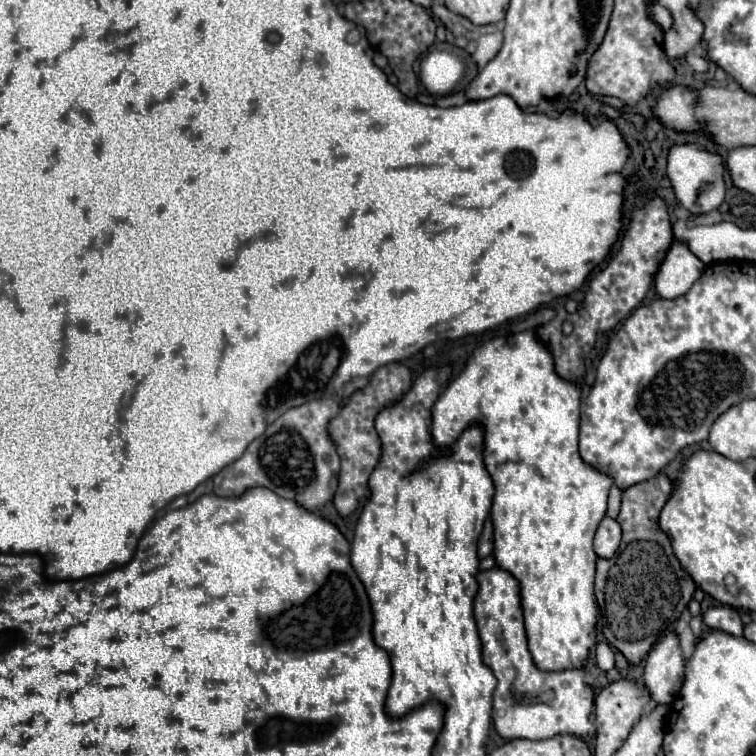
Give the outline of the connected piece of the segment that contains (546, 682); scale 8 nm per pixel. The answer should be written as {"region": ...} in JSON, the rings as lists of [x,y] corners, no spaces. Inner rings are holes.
{"region":[[[499,567],[477,573],[479,593],[475,595],[475,621],[481,637],[481,657],[483,663],[497,677],[497,689],[493,693],[493,727],[503,739],[549,739],[555,735],[595,735],[595,725],[591,721],[593,713],[593,691],[583,683],[583,669],[545,673],[533,665],[527,649],[527,635],[523,627],[519,583],[517,579]]]}

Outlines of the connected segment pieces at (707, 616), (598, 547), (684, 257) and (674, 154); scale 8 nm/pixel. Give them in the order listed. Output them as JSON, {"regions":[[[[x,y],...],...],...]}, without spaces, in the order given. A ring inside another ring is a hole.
{"regions":[[[[717,605],[717,607],[709,607],[703,613],[703,621],[709,629],[719,629],[731,635],[741,637],[743,635],[743,623],[741,617],[737,613],[737,609],[727,607],[727,605]]],[[[605,517],[599,523],[599,529],[595,533],[595,541],[593,541],[593,549],[601,559],[611,559],[621,543],[621,527],[615,519]]],[[[675,241],[659,267],[655,289],[661,299],[677,299],[691,289],[701,273],[703,263],[687,249],[685,243]]],[[[675,145],[669,151],[669,165],[667,175],[673,183],[677,201],[691,213],[691,215],[707,215],[709,211],[717,209],[725,197],[725,165],[723,159],[715,153],[701,151],[697,145]]]]}

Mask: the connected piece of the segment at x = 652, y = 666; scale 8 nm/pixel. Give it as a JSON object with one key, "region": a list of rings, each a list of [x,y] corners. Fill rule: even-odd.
{"region":[[[669,633],[651,649],[643,673],[643,683],[657,705],[669,705],[677,699],[685,677],[683,669],[685,659],[681,657],[679,639],[675,633]]]}

